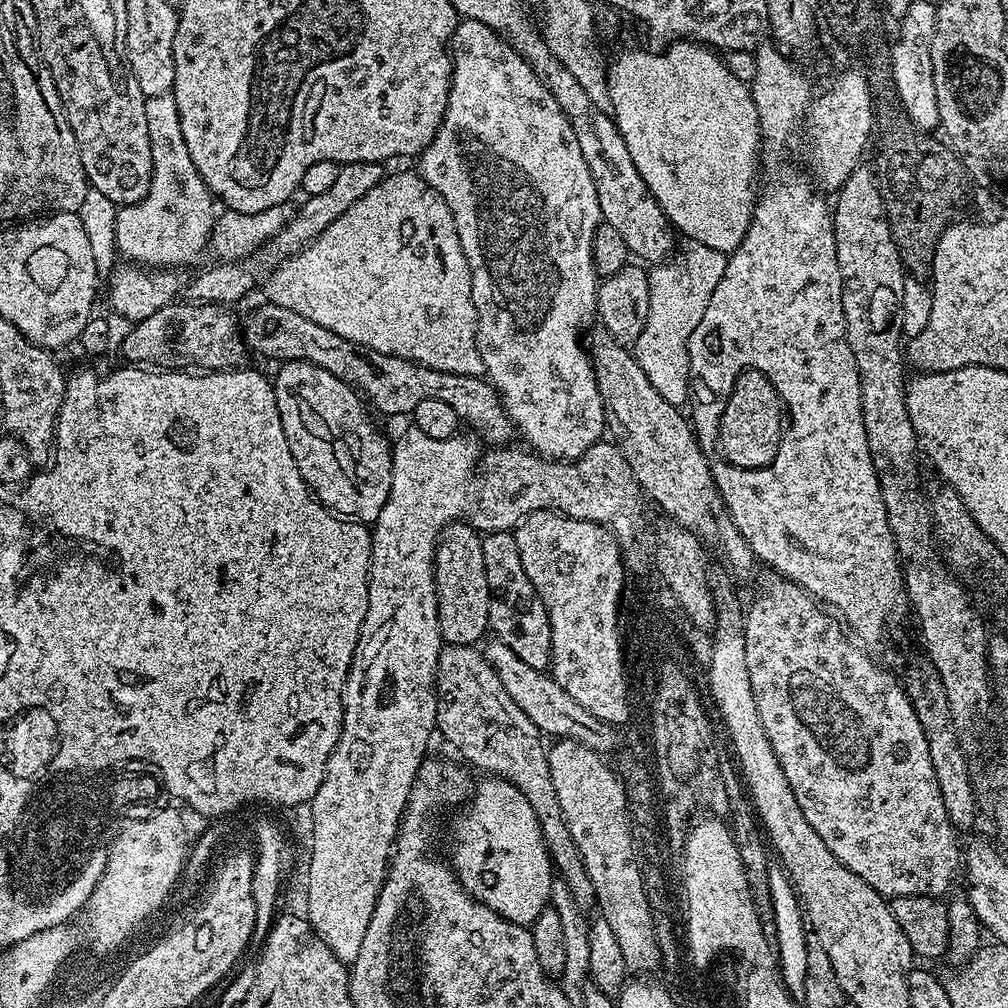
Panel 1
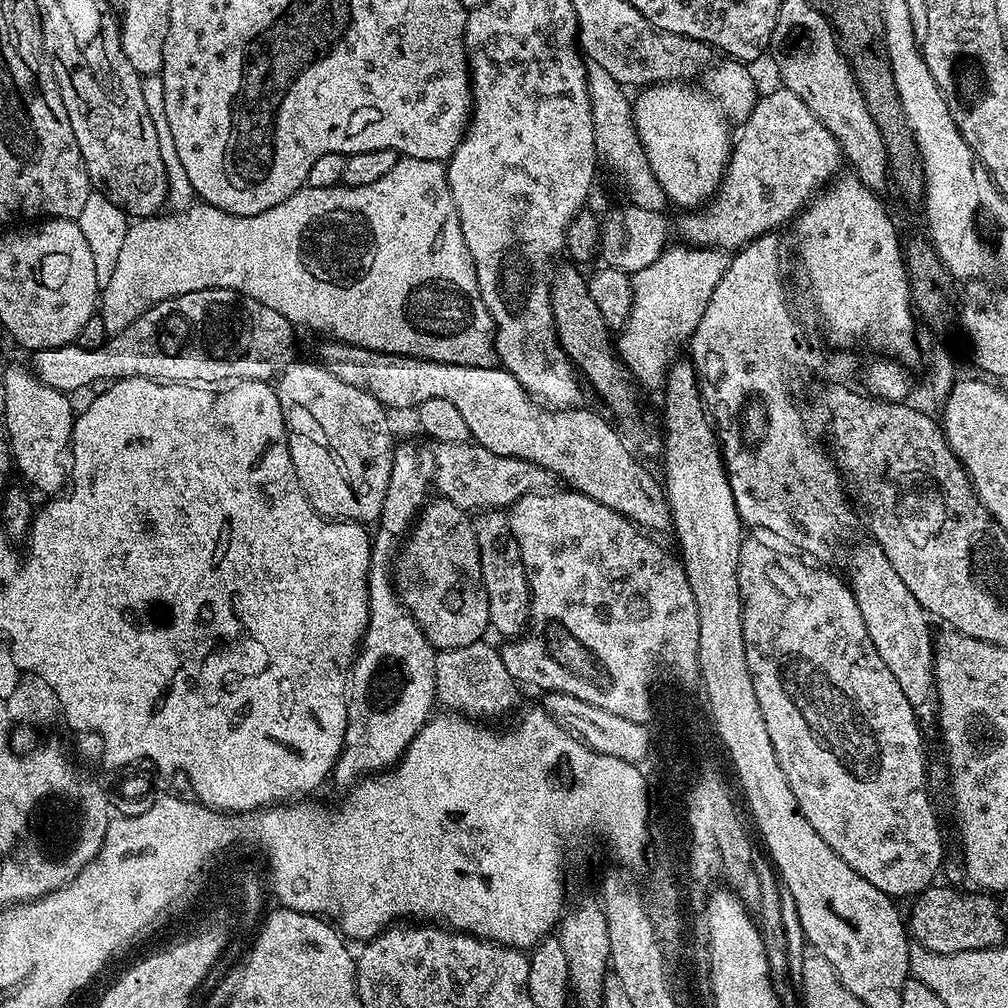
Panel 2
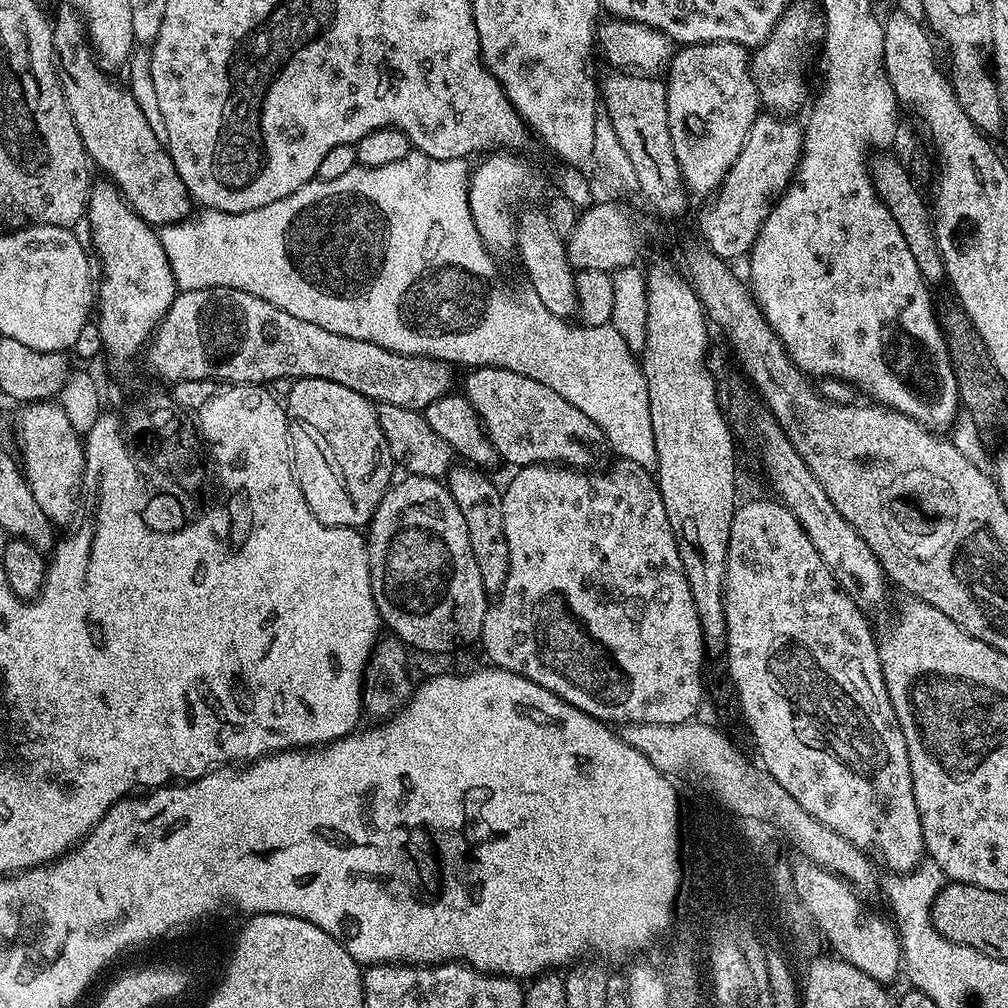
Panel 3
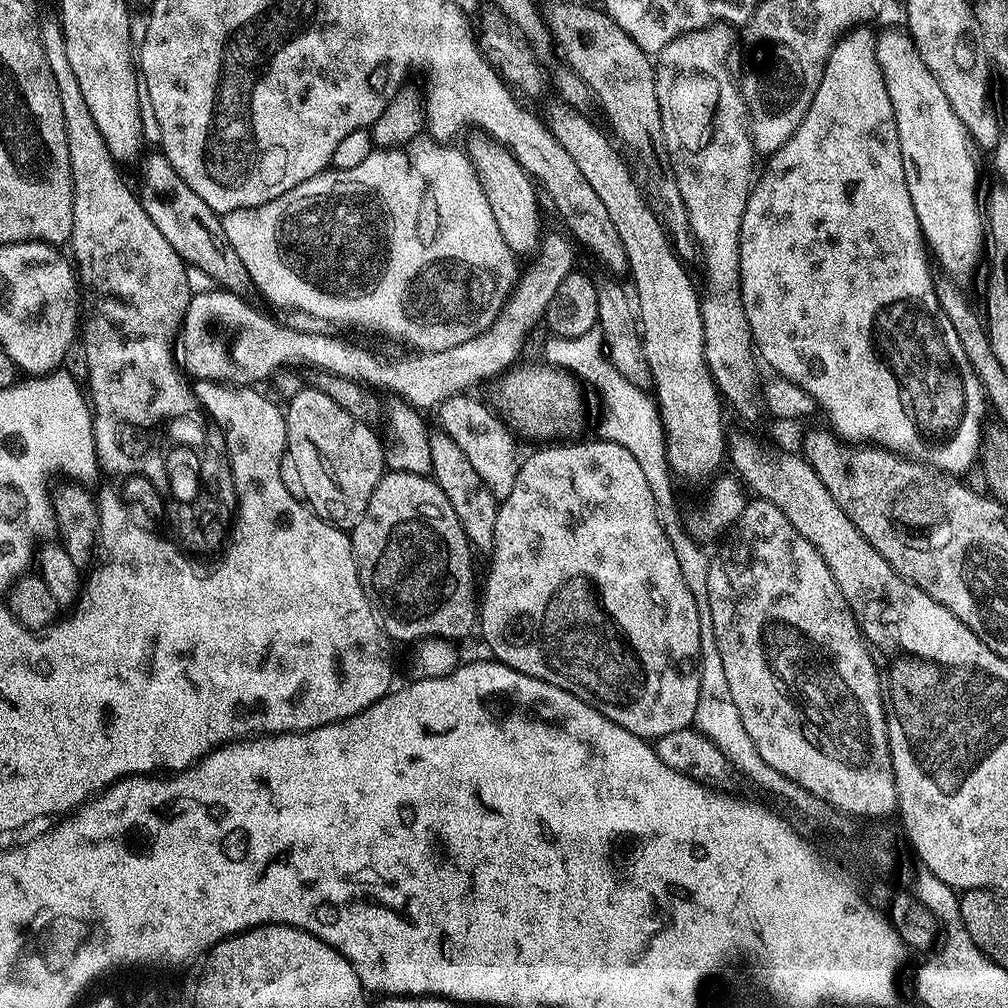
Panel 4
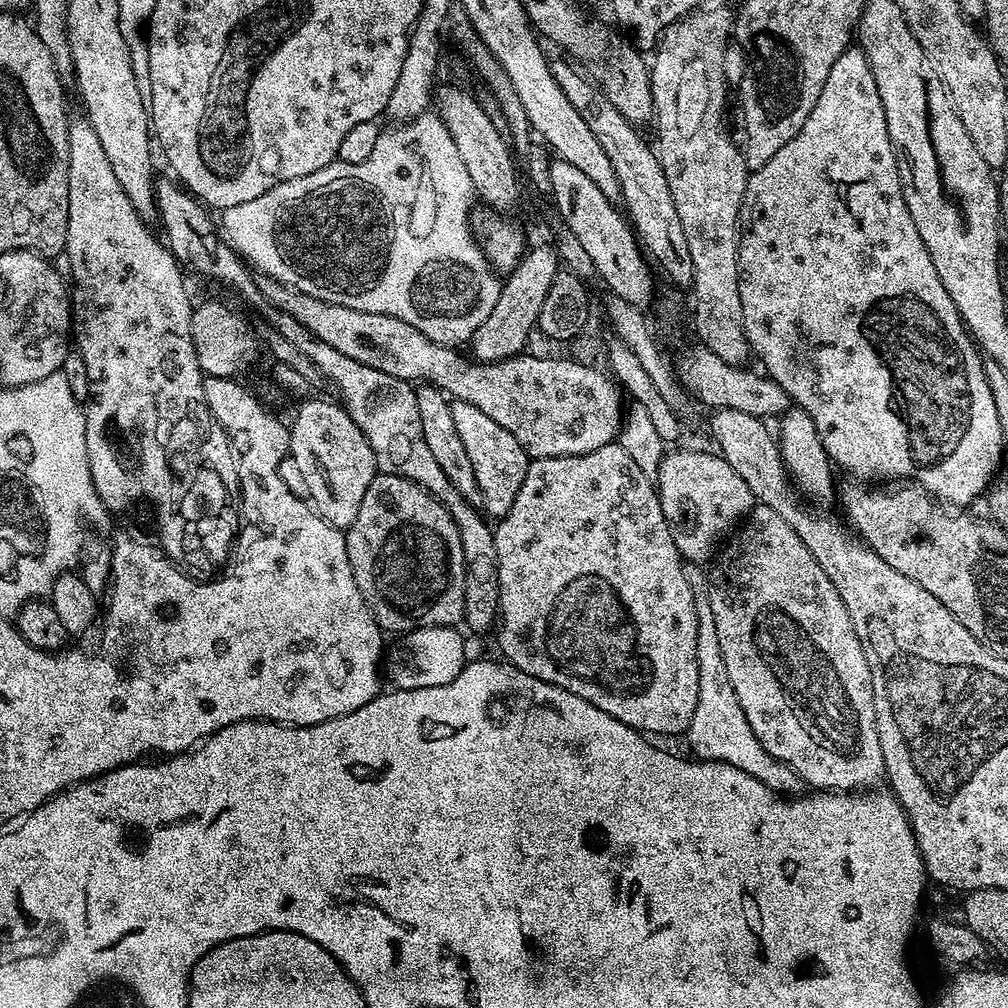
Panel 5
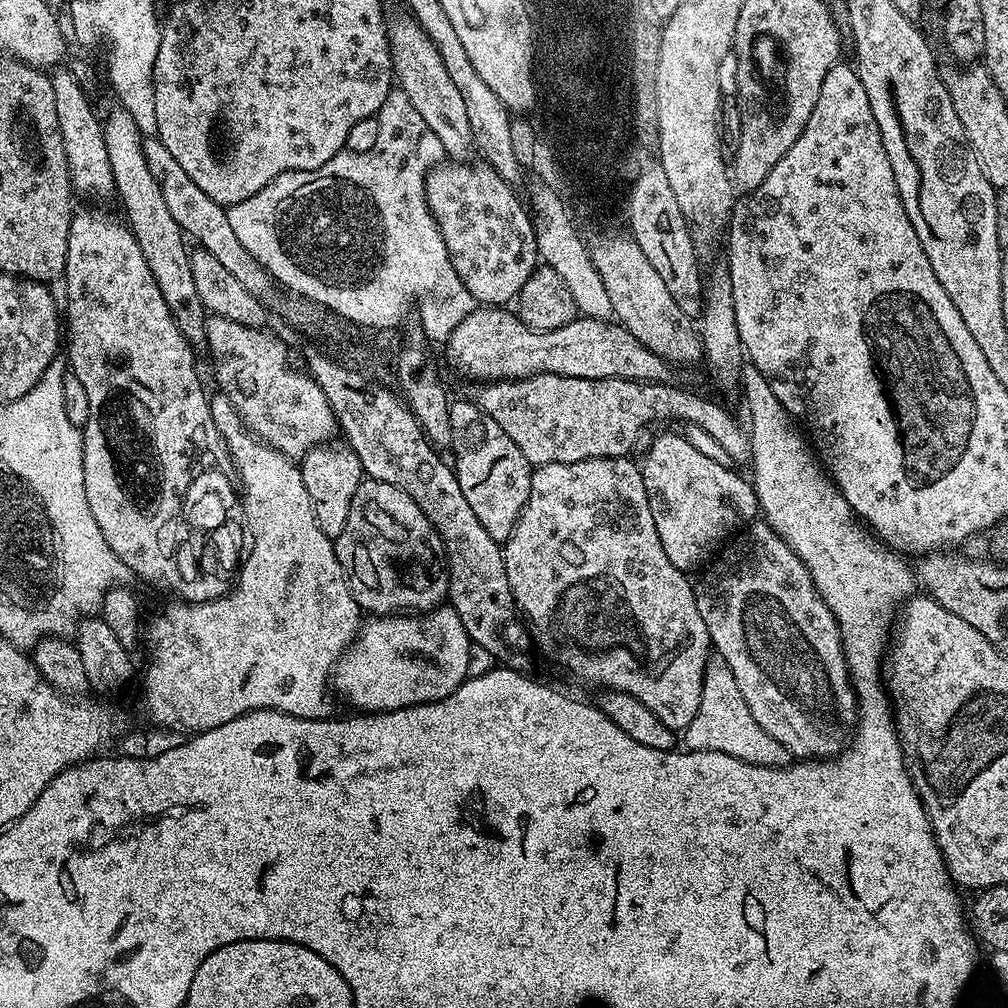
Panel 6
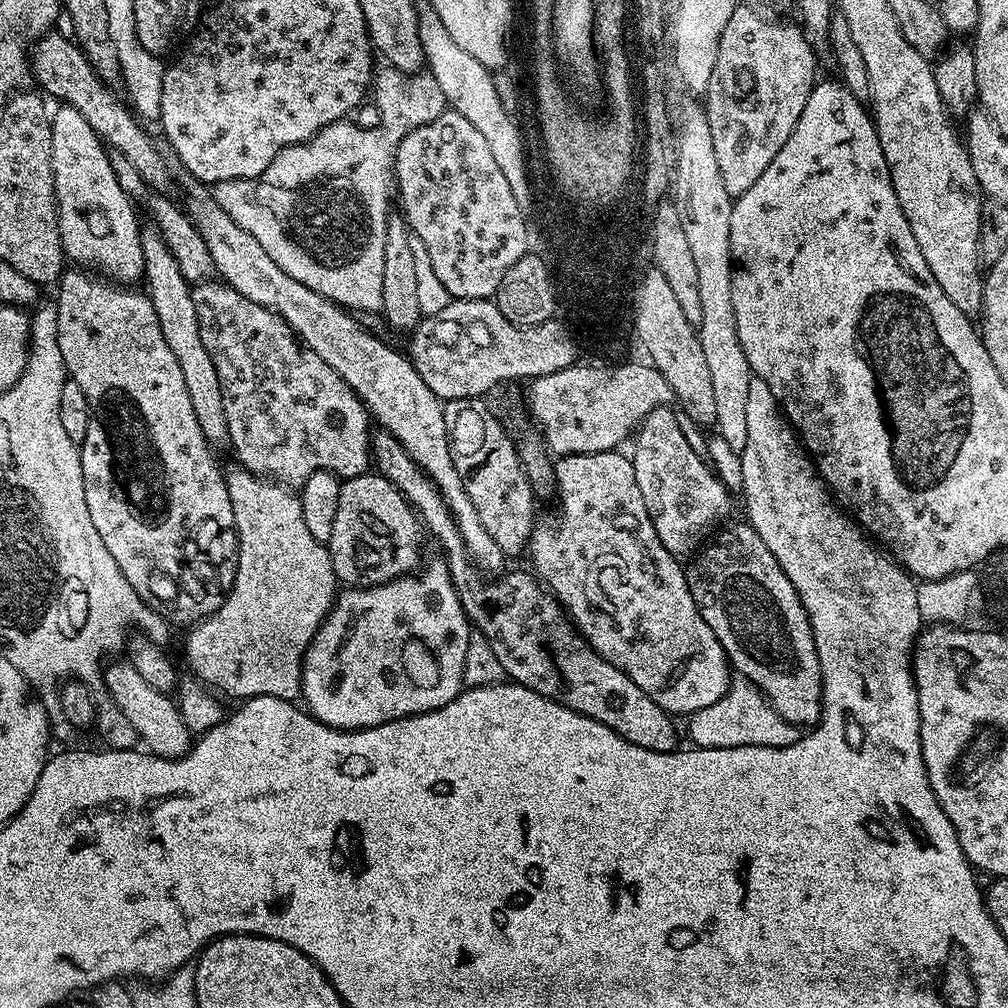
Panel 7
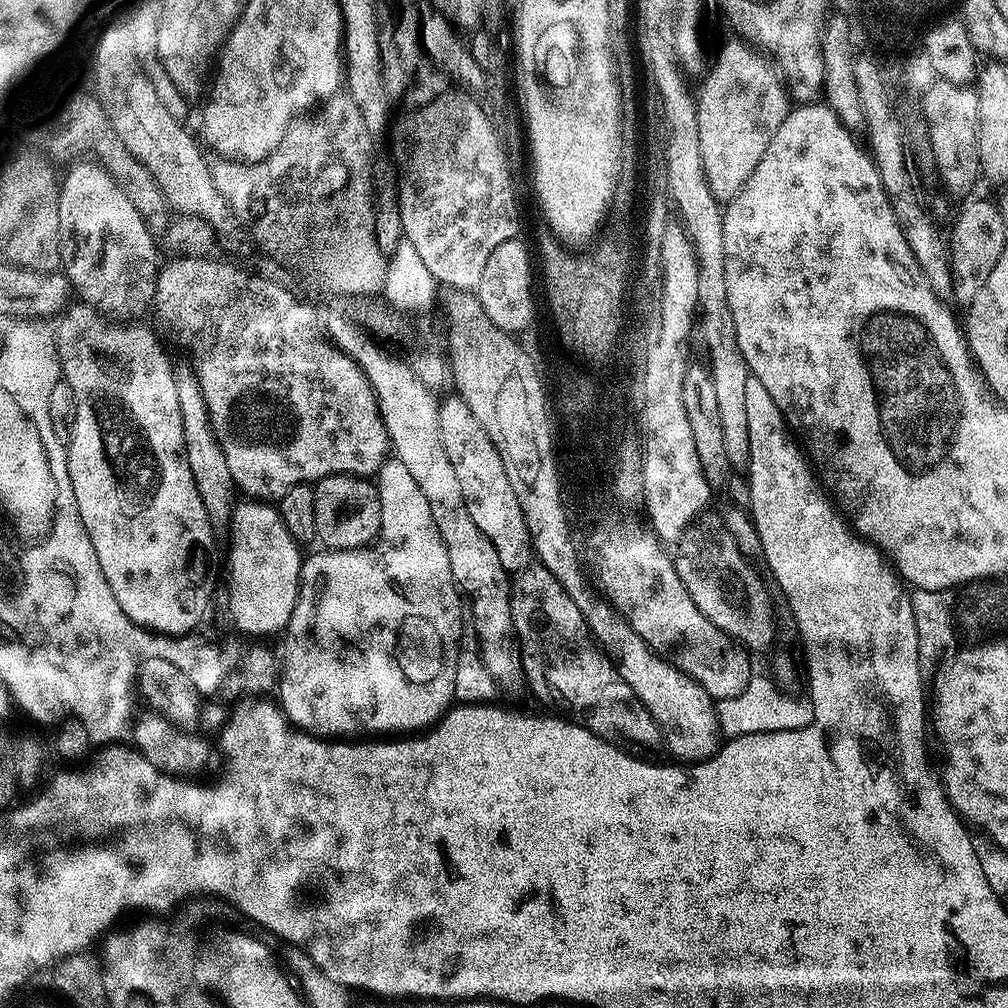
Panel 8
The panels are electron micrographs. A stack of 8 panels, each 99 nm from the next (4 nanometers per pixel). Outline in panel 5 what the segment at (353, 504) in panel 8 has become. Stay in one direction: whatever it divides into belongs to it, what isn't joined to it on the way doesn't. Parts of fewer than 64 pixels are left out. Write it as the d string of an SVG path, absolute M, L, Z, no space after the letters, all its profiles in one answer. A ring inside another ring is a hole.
M380 472L370 482L362 506L358 506L358 518L344 537L346 554L350 558L350 570L358 590L385 633L403 634L426 626L459 625L464 619L464 559L462 540L448 508L435 500L422 486L401 476Z

